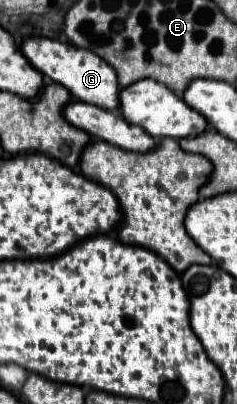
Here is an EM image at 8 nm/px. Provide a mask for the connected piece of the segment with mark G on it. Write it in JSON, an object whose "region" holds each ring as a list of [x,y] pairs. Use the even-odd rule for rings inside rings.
{"region":[[[28,38],[22,42],[22,54],[32,62],[32,66],[42,72],[48,80],[62,84],[70,90],[70,94],[88,104],[96,104],[106,110],[116,110],[120,104],[118,100],[118,78],[110,64],[106,64],[100,56],[90,50],[76,48],[72,44],[64,44],[50,38]]]}

